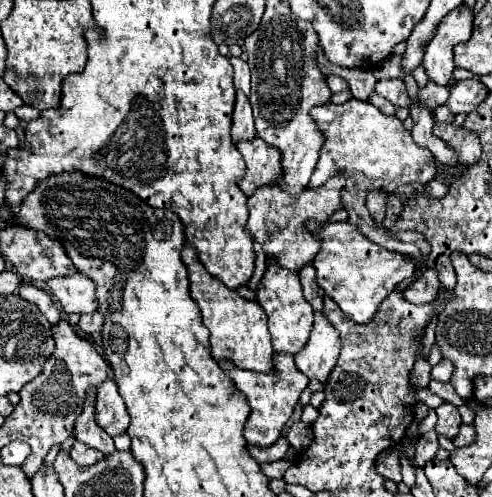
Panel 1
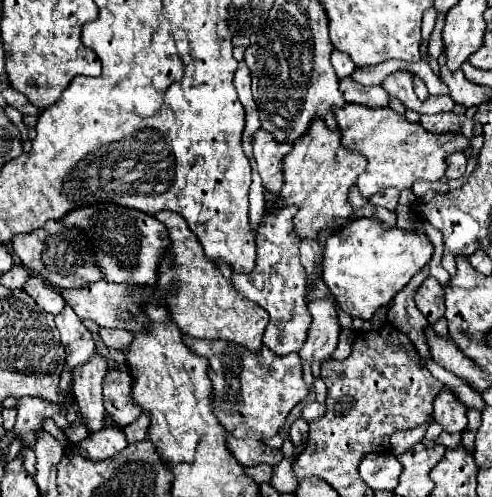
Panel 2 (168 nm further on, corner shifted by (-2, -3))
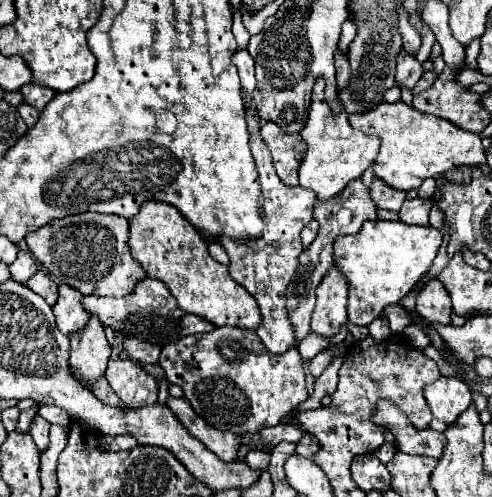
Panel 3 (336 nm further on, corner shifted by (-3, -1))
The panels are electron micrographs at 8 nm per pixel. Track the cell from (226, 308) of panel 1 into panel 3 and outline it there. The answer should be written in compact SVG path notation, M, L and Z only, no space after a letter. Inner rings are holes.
M158 201L142 205L140 213L130 219L130 251L150 277L160 279L170 289L182 311L194 313L216 327L230 325L250 331L260 327L262 315L256 299L228 275L226 265L210 257L204 237L176 207Z

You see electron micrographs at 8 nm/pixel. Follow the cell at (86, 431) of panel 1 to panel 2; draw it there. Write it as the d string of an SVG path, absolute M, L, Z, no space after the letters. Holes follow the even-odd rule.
M93 353L89 363L81 363L81 367L73 367L73 395L81 407L81 415L89 431L103 429L103 395L101 383L107 375L107 359L99 353Z

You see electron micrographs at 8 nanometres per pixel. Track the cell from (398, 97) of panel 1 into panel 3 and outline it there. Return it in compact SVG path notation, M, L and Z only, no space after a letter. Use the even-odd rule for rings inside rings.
M398 53L396 57L396 85L412 89L422 77L422 65L416 57L406 57L406 53Z

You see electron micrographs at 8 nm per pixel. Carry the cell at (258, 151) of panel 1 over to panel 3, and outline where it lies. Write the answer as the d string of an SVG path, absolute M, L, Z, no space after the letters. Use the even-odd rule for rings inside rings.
M264 123L260 129L262 141L270 149L276 173L280 181L288 187L298 185L298 165L302 159L302 153L306 151L306 143L302 141L300 133L284 133L274 123Z

